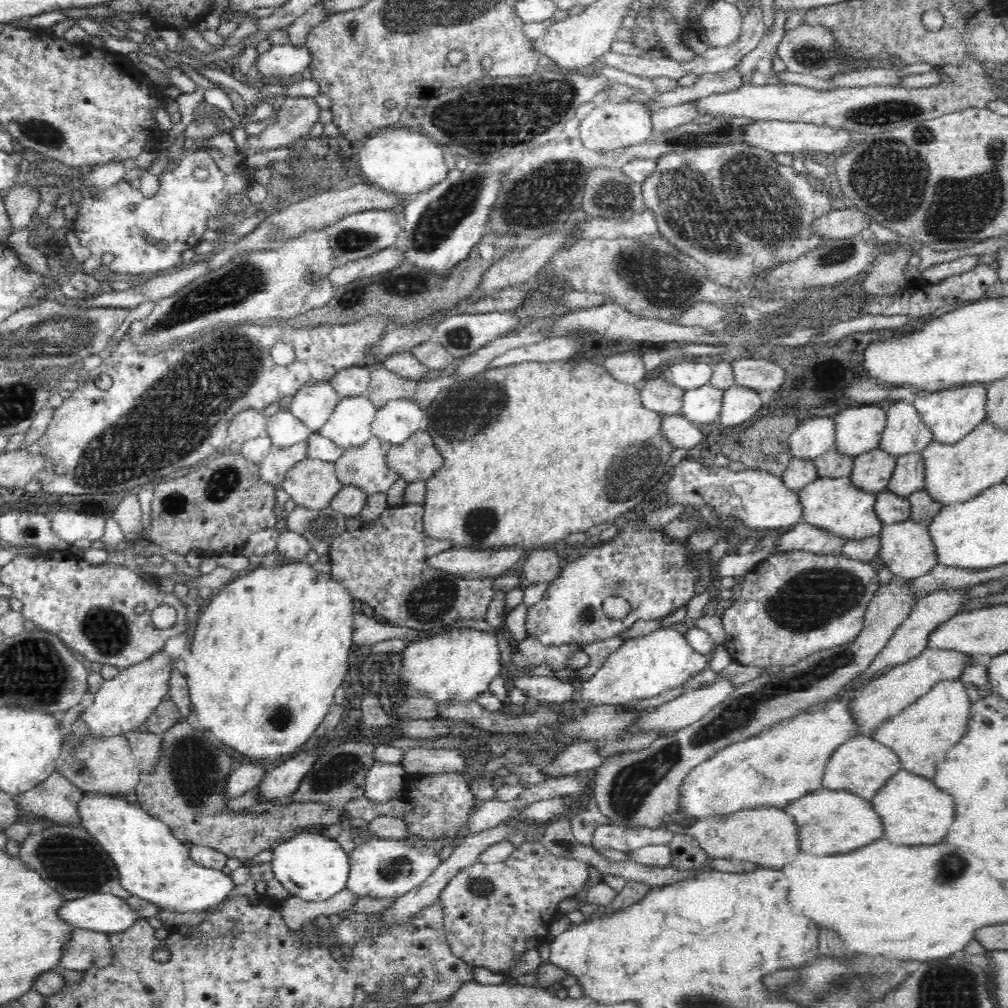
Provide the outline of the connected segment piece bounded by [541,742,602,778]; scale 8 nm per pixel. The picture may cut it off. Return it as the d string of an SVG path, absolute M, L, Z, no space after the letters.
M576 742L576 744L566 748L564 752L561 752L558 760L553 760L541 773L546 778L549 778L549 776L562 777L578 773L581 770L595 769L601 764L602 758L587 742Z

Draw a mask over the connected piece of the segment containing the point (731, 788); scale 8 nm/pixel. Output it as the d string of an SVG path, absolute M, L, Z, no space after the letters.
M856 690L846 698L830 699L826 705L812 711L800 712L769 728L764 728L757 735L738 741L719 750L705 763L694 767L680 788L680 802L677 810L690 816L690 820L706 816L726 815L746 808L778 807L783 808L793 800L822 788L826 763L838 747L860 736L860 725L854 717L853 698Z

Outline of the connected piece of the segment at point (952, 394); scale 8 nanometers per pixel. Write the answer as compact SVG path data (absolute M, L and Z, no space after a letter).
M972 382L968 386L952 386L926 395L917 394L913 405L934 434L934 441L952 445L973 432L986 418L987 388L982 382Z

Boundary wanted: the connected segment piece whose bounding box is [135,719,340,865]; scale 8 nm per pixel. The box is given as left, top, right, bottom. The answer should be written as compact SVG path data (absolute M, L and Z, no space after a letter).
M186 719L175 722L162 736L162 756L152 772L139 774L135 788L137 800L150 816L168 825L182 843L191 842L215 848L227 858L238 858L242 865L262 850L270 848L286 832L306 826L330 826L338 822L340 808L306 801L306 804L288 804L268 810L264 816L248 812L232 812L226 800L226 776L234 770L232 758L220 748L212 746L212 738L201 729L192 727Z

